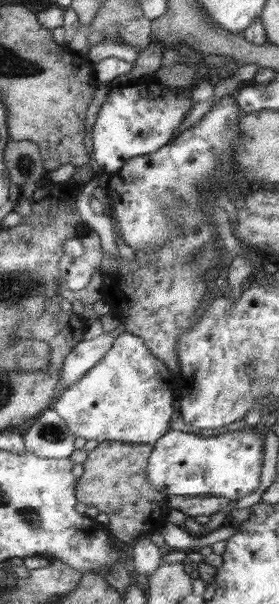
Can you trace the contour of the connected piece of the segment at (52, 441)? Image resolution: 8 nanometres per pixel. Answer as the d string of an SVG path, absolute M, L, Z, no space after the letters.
M46 410L21 435L26 452L44 459L68 458L74 451L74 435L62 418L53 410Z

